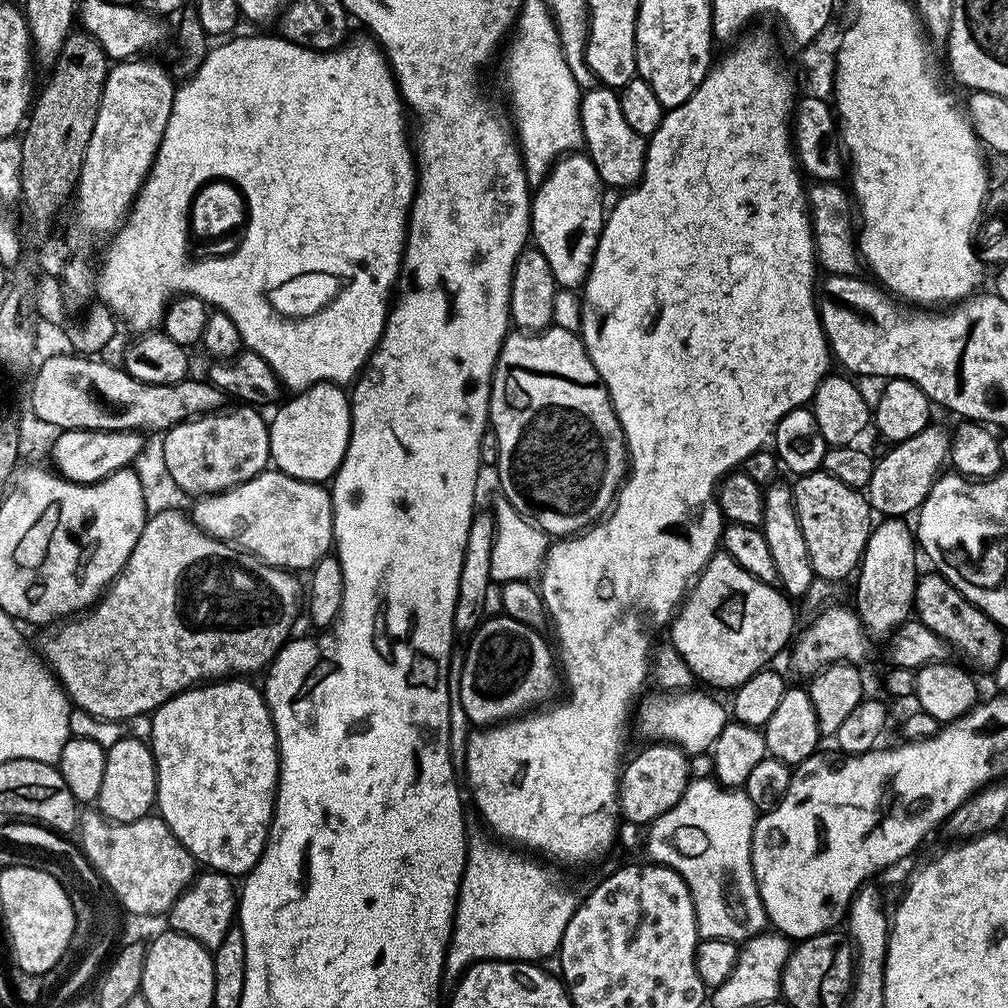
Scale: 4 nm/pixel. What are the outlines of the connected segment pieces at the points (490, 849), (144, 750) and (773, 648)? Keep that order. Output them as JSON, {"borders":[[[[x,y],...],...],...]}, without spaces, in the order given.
{"borders":[[[[484,836],[471,837],[468,856],[464,859],[460,894],[456,898],[456,919],[452,922],[452,942],[448,946],[448,957],[444,960],[444,974],[448,978],[459,977],[479,960],[543,961],[543,956],[551,952],[553,955],[559,949],[562,934],[566,934],[566,926],[570,926],[570,918],[576,912],[578,896],[550,869],[543,868],[539,859]]],[[[126,734],[114,746],[106,750],[106,771],[102,778],[102,790],[98,790],[98,798],[95,800],[95,807],[101,816],[113,824],[125,824],[141,820],[144,816],[153,811],[156,803],[156,760],[152,757],[151,747],[140,740],[135,740],[132,734]]],[[[720,550],[700,571],[700,575],[689,587],[678,611],[673,615],[670,642],[676,647],[678,654],[686,658],[692,675],[697,681],[705,680],[716,688],[735,690],[755,672],[771,665],[772,659],[784,647],[784,651],[789,647],[794,636],[791,603],[793,604],[793,601],[779,587],[746,574],[746,570],[742,570],[742,566],[734,562],[734,558],[730,558],[727,552]]]]}

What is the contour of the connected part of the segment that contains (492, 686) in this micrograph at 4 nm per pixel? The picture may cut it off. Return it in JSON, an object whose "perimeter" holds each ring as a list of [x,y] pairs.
{"perimeter":[[[493,615],[491,618],[485,619],[481,623],[480,627],[475,632],[471,633],[470,639],[472,640],[468,644],[468,653],[464,656],[464,665],[460,668],[460,696],[458,692],[458,704],[464,707],[464,712],[470,719],[476,723],[476,726],[491,726],[493,724],[499,724],[505,720],[513,719],[521,714],[527,713],[529,710],[535,709],[537,706],[543,705],[544,700],[552,692],[552,683],[558,680],[558,672],[554,667],[554,652],[548,649],[546,641],[540,637],[541,633],[537,629],[531,628],[529,624],[523,624],[518,622],[514,618],[510,618],[506,615]]]}

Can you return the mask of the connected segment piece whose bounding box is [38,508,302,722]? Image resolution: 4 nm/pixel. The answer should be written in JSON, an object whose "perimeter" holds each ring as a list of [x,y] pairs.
{"perimeter":[[[179,508],[163,510],[162,513],[149,515],[142,534],[138,534],[138,542],[134,542],[134,550],[126,566],[122,566],[122,570],[112,581],[108,591],[93,607],[49,627],[45,631],[48,633],[40,640],[38,652],[55,673],[64,691],[68,693],[68,699],[75,707],[103,720],[129,722],[128,720],[134,719],[135,716],[147,717],[176,693],[185,692],[187,688],[199,685],[201,682],[208,682],[213,678],[228,678],[233,674],[252,674],[248,672],[256,672],[259,668],[260,671],[267,669],[277,652],[293,635],[292,627],[296,624],[296,615],[299,612],[301,615],[302,612],[302,584],[292,576],[295,575],[291,571],[276,568],[265,560],[259,560],[251,552],[246,552],[237,545],[207,536],[187,511]]]}

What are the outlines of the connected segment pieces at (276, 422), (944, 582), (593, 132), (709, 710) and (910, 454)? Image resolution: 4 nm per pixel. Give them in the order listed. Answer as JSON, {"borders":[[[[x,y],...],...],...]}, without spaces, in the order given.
{"borders":[[[[316,383],[288,399],[290,400],[286,404],[281,403],[278,406],[281,407],[269,421],[271,463],[277,468],[277,471],[299,480],[316,483],[329,481],[340,468],[345,458],[346,446],[349,445],[349,434],[352,429],[351,399],[341,385],[334,383]]],[[[931,574],[921,575],[916,582],[916,603],[914,605],[915,619],[922,621],[938,638],[948,644],[949,649],[961,652],[968,660],[973,660],[980,668],[995,669],[1002,657],[1006,655],[1004,648],[1005,629],[988,617],[981,609],[973,606],[967,598],[945,576]]],[[[597,86],[589,88],[580,97],[580,125],[584,131],[583,147],[594,162],[601,181],[612,188],[627,190],[640,183],[644,173],[645,137],[626,123],[619,95],[613,89]]],[[[685,690],[679,694],[660,694],[662,696],[649,695],[641,699],[638,704],[638,715],[635,717],[635,727],[640,727],[640,732],[652,742],[674,742],[677,748],[684,749],[685,753],[695,754],[698,752],[707,752],[711,749],[713,742],[722,734],[724,725],[729,723],[730,716],[724,708],[712,696],[707,696],[704,692],[697,690]]],[[[932,422],[918,434],[893,443],[889,448],[892,449],[884,457],[876,460],[866,499],[873,513],[881,517],[908,518],[911,512],[912,515],[919,513],[926,494],[930,494],[934,482],[945,471],[952,450],[952,432]]]]}

